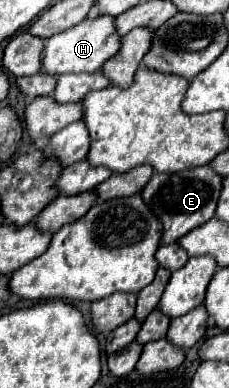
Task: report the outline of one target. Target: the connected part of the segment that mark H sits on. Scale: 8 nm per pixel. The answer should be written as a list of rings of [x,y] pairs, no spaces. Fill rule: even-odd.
[[[97,17],[97,19],[83,19],[79,25],[69,27],[63,33],[57,33],[45,41],[41,71],[47,75],[59,77],[65,73],[95,73],[101,65],[119,51],[119,37],[115,35],[113,17]]]

